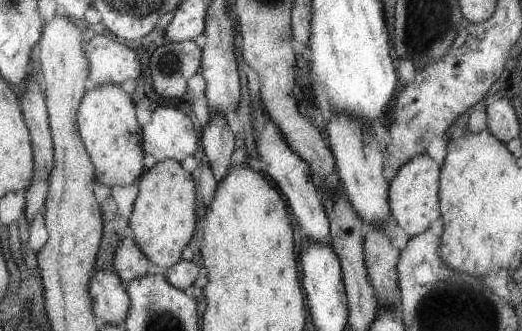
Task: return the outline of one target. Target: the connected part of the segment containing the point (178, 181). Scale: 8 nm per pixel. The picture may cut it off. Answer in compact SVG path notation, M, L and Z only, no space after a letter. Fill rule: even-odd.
M165 159L156 162L143 174L139 182L139 192L128 221L137 246L157 266L166 269L164 276L179 290L192 286L199 276L200 269L193 261L182 258L182 252L191 242L197 226L197 214L195 214L197 184L193 179L192 175L183 172L181 164L176 160Z

